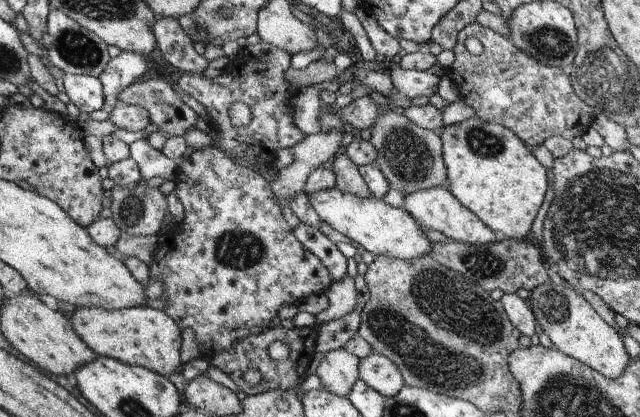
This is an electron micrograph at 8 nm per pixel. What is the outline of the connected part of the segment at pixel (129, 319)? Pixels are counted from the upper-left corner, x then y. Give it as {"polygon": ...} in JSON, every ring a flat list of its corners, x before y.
{"polygon":[[141,306,124,310,76,307,71,318,75,332,98,357,106,356,132,366,142,366,160,375,172,375,180,365,182,335,178,321,159,309]]}

